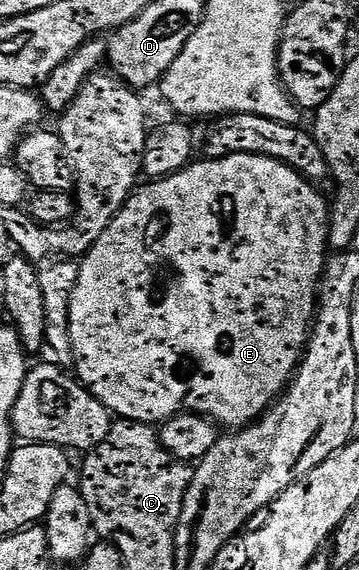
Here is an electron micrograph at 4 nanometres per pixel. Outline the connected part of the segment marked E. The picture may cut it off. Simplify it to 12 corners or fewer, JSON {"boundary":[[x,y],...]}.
{"boundary":[[252,153],[132,192],[78,380],[239,431],[303,359],[329,205]]}

